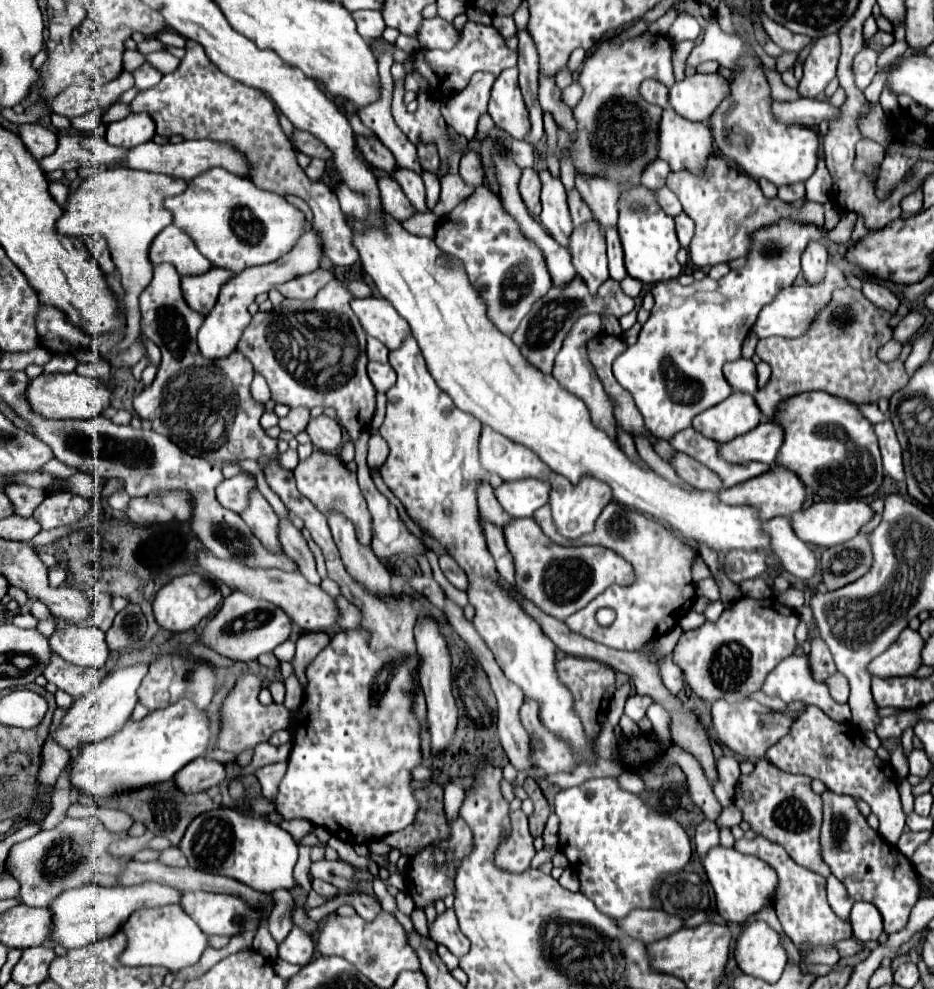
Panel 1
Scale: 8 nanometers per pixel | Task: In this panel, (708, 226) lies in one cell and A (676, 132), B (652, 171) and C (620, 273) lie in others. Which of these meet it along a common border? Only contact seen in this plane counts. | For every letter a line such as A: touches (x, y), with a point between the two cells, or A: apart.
A: touches (693, 172)
B: touches (667, 178)
C: apart

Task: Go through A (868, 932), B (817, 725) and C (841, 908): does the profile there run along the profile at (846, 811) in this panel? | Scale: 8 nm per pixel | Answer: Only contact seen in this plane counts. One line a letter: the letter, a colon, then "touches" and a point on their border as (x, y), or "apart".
A: touches (875, 907)
B: touches (842, 794)
C: touches (843, 885)

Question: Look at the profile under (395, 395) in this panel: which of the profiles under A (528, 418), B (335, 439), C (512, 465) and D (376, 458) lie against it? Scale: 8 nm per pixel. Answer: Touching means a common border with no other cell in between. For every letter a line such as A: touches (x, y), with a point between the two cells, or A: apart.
A: touches (439, 386)
B: apart
C: touches (478, 453)
D: touches (388, 448)

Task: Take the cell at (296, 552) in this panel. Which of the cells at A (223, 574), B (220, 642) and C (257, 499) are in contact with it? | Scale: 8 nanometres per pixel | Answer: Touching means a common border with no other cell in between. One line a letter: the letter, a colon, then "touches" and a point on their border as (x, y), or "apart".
A: touches (307, 579)
B: apart
C: touches (277, 535)

